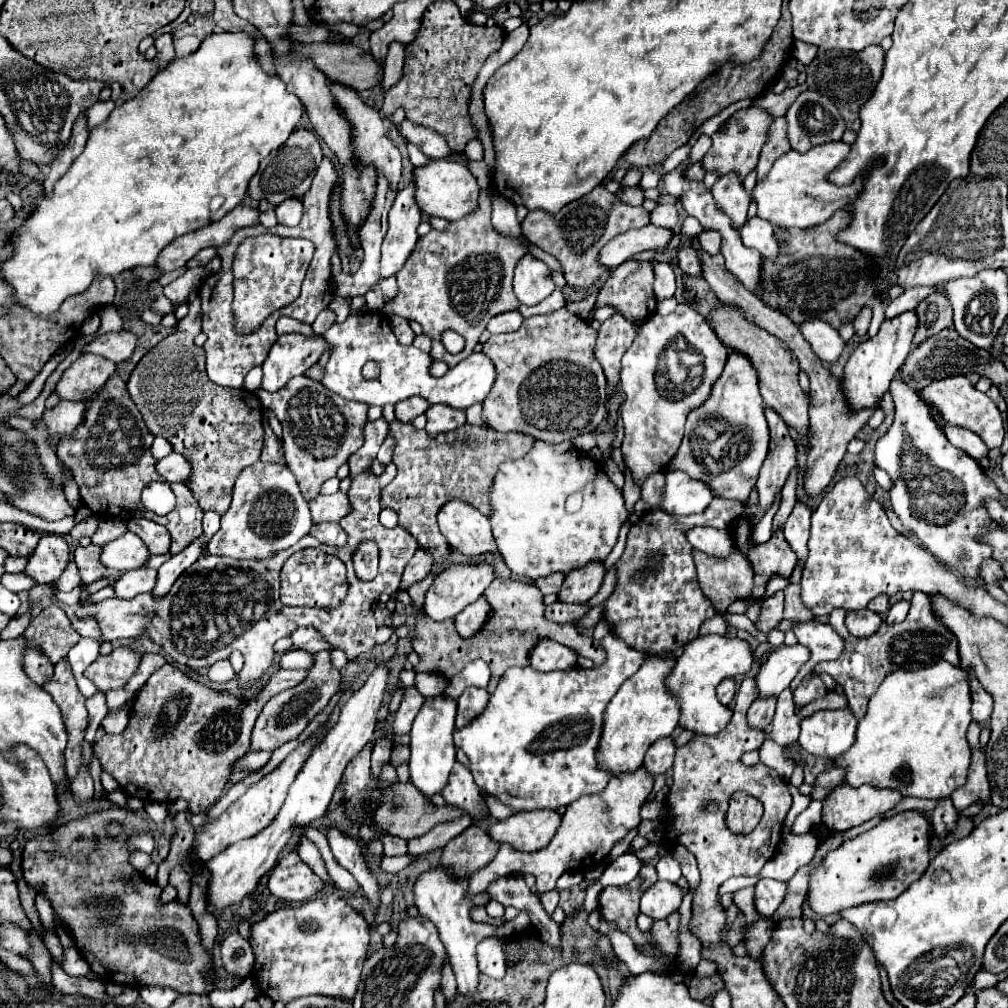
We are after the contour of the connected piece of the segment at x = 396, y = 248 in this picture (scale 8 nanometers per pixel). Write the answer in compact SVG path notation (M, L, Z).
M414 181L398 191L388 213L388 233L382 243L382 277L396 275L404 261L416 247L418 225L422 223L422 209L414 201Z

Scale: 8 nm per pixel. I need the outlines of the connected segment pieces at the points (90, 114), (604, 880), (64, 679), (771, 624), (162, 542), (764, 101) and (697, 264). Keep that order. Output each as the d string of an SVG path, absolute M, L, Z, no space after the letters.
M108 99L108 101L98 101L94 103L94 107L90 107L90 111L86 111L86 121L88 121L88 131L92 131L94 127L98 127L98 123L106 121L108 115L112 113L114 109L114 101Z
M624 853L610 867L604 869L604 873L598 879L598 883L602 883L602 887L608 887L608 885L626 885L626 883L630 883L638 875L640 867L642 867L642 861L636 855Z
M60 661L54 669L54 677L42 687L46 693L52 695L54 703L60 707L66 733L68 733L68 745L64 751L66 757L66 775L70 779L76 777L80 767L80 743L84 739L84 731L88 725L88 711L86 711L86 697L78 691L76 681L72 677L72 669L68 661Z
M784 591L774 593L772 597L768 597L762 603L762 613L760 613L760 621L756 623L756 627L766 633L770 629L774 629L778 625L778 621L782 619L782 611L784 611Z
M130 519L128 531L142 537L152 555L166 555L170 551L170 533L164 525L158 525L150 519Z
M796 85L796 87L786 87L782 93L772 93L772 91L768 91L766 95L760 95L756 101L754 101L754 105L758 105L758 107L762 107L762 109L766 109L768 113L772 113L774 117L782 117L786 111L788 111L788 107L794 103L794 99L802 93L806 89L806 85Z
M682 247L678 249L678 261L680 261L680 269L688 275L702 275L702 261L700 255L694 247Z

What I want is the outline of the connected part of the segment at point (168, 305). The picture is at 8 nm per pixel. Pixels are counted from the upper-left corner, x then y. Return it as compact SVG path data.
M162 296L160 298L160 301L157 301L157 298L155 298L150 306L150 308L152 310L154 310L155 312L161 313L163 315L169 314L169 313L174 313L175 309L174 309L174 305L173 303Z

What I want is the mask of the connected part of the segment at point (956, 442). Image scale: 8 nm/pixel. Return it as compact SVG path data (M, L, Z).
M930 411L930 413L932 413L932 417L936 419L936 423L942 427L942 431L944 431L946 437L948 437L948 441L950 441L954 447L966 451L966 453L968 453L972 459L976 459L976 461L988 457L988 447L986 447L986 443L982 443L982 439L980 439L978 435L974 435L972 431L960 429L960 427L944 427L944 425L940 423L940 419L938 419L938 415L934 415L934 411Z

